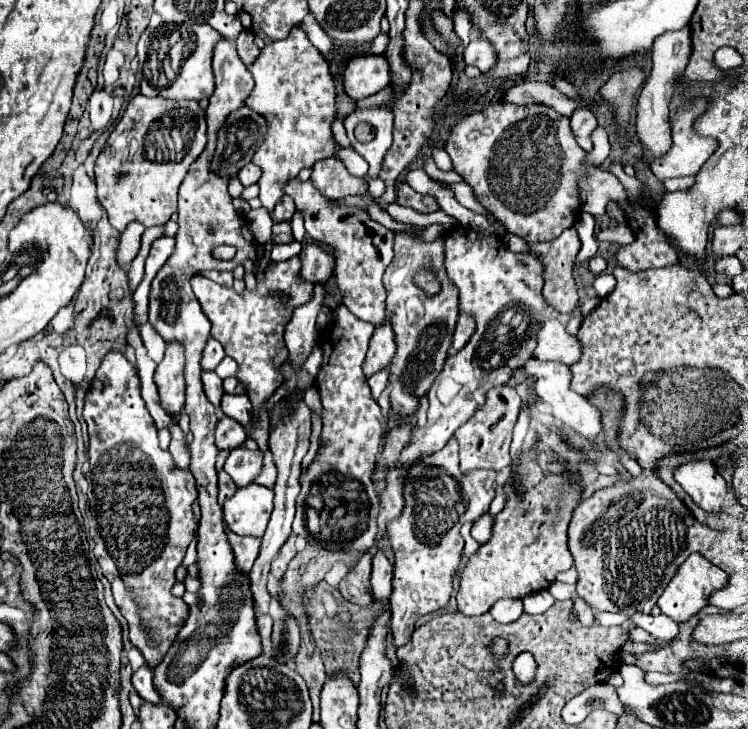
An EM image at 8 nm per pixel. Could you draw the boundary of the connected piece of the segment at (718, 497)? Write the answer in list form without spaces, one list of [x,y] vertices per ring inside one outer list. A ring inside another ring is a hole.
[[[688,462],[674,472],[674,478],[706,514],[720,514],[726,498],[726,480],[710,462]]]

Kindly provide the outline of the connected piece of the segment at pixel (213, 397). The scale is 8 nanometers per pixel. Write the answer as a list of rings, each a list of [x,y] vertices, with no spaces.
[[[202,370],[202,388],[204,388],[206,398],[218,408],[218,402],[220,402],[220,398],[222,398],[224,390],[222,390],[222,380],[216,376],[216,372],[206,372],[206,370]]]

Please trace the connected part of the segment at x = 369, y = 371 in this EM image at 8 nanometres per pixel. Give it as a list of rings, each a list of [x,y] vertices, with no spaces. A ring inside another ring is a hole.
[[[386,322],[386,326],[378,326],[372,334],[372,340],[370,340],[370,348],[368,348],[368,354],[366,354],[366,360],[364,360],[364,376],[366,380],[380,372],[382,368],[386,368],[390,364],[390,358],[394,356],[394,332],[390,330],[390,324]]]

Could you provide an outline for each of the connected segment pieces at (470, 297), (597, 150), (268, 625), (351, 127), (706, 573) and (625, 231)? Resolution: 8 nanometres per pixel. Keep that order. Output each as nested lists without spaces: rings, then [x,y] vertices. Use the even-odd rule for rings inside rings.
[[[460,224],[454,226],[446,234],[446,270],[448,270],[450,280],[460,290],[460,312],[474,314],[478,326],[476,326],[476,332],[470,338],[470,342],[456,356],[448,356],[442,372],[436,376],[436,380],[428,392],[430,408],[428,408],[426,426],[418,428],[412,434],[410,442],[400,452],[398,462],[386,474],[386,490],[380,494],[378,536],[384,536],[386,524],[402,514],[402,508],[404,508],[402,492],[404,492],[404,484],[408,480],[408,470],[412,466],[420,464],[424,456],[432,456],[438,450],[442,450],[446,446],[446,442],[452,438],[454,430],[458,426],[462,426],[462,422],[466,422],[466,418],[470,418],[470,414],[474,414],[476,406],[482,406],[482,402],[486,398],[486,390],[506,384],[508,378],[514,374],[514,370],[518,370],[526,360],[530,360],[530,354],[534,350],[534,332],[538,332],[538,322],[542,322],[538,318],[548,308],[542,298],[542,264],[538,262],[538,258],[534,258],[532,254],[514,254],[504,246],[504,242],[494,244],[494,236],[484,238],[484,236],[476,234],[474,230],[464,228]]]
[[[598,126],[596,132],[592,134],[594,138],[594,148],[586,154],[586,164],[594,164],[596,168],[602,166],[602,162],[608,158],[610,154],[610,143],[605,129]],[[598,134],[598,136],[596,136]]]
[[[258,614],[256,616],[256,626],[258,626],[258,634],[262,638],[270,638],[270,634],[272,634],[272,618],[268,614]]]
[[[378,106],[370,110],[354,110],[344,118],[352,148],[370,164],[364,180],[378,176],[386,148],[390,148],[392,142],[392,120],[390,110],[380,110]]]
[[[692,554],[690,558],[686,558],[684,566],[678,568],[678,574],[666,586],[664,594],[658,600],[658,606],[660,606],[662,614],[666,614],[672,620],[676,620],[678,624],[682,624],[682,622],[690,620],[694,614],[698,614],[704,606],[708,606],[712,592],[722,590],[726,584],[728,584],[728,574],[724,570],[720,570],[718,566],[708,562],[704,556]]]
[[[618,222],[616,226],[612,228],[606,228],[606,230],[600,230],[596,234],[596,238],[600,242],[608,242],[612,246],[626,246],[626,244],[632,244],[634,242],[634,236],[632,236],[632,230],[630,226],[626,226],[624,222]]]

